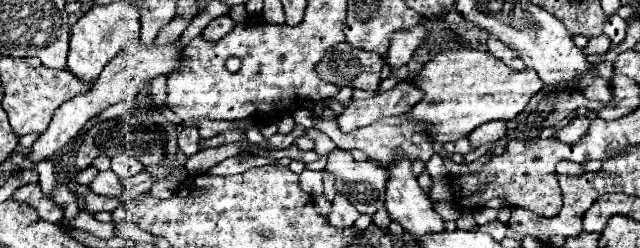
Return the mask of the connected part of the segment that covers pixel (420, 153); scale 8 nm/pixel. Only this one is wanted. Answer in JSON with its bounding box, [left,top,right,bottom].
[316,117,434,163]

